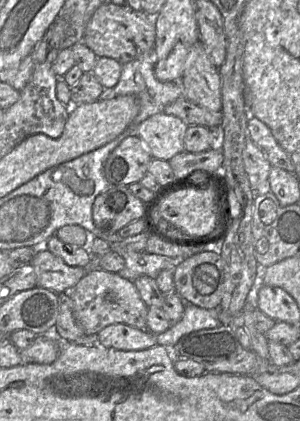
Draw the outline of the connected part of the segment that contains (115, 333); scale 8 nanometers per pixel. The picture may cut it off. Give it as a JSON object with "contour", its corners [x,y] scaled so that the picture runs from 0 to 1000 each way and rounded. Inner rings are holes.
{"contour":[[[387,767],[330,786],[313,810],[390,831],[457,834],[523,819],[523,798],[493,781],[470,784],[413,767]]]}

